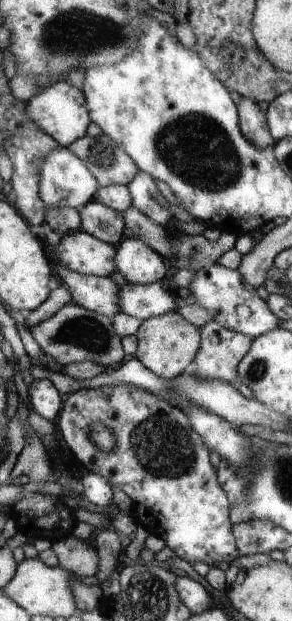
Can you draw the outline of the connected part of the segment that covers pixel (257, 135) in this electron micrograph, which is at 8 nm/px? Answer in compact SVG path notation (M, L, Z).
M241 97L239 104L239 121L245 138L259 148L267 148L275 144L271 136L266 115L261 112L256 102Z

